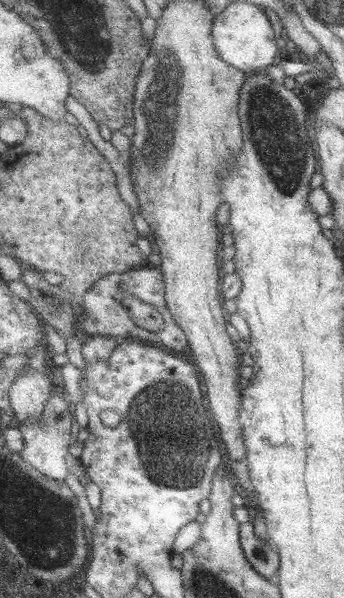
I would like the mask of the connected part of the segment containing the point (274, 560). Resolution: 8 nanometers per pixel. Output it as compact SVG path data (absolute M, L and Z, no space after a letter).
M253 521L241 524L240 538L251 565L266 578L276 582L281 565L279 549L270 540L257 537Z

